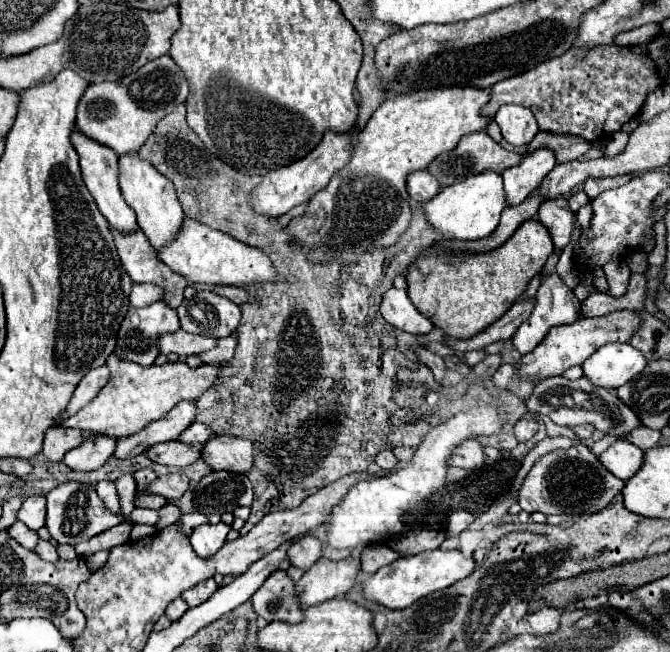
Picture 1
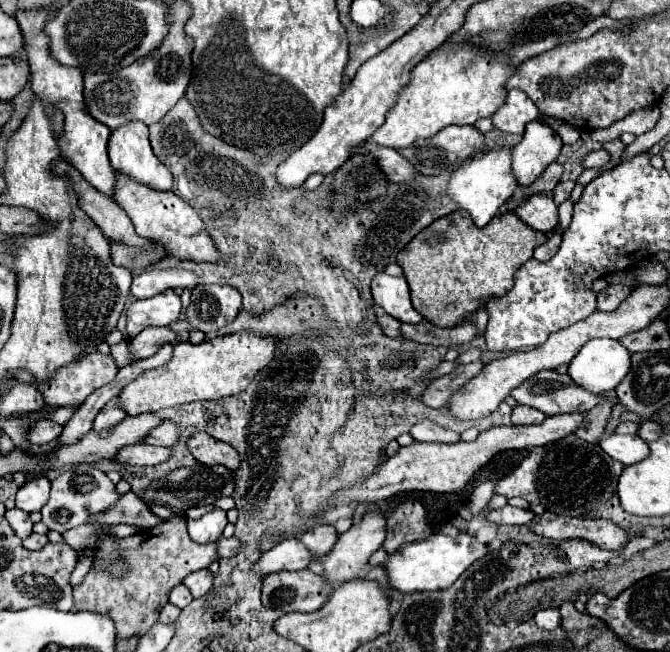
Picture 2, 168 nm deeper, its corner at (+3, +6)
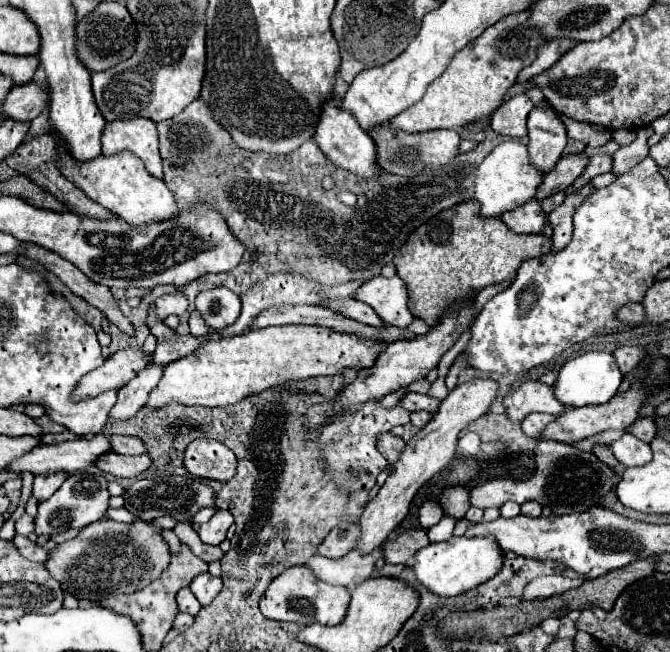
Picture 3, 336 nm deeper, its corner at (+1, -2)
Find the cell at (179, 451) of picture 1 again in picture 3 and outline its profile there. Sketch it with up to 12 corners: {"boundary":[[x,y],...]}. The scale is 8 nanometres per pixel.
{"boundary":[[107,452],[95,466],[117,478],[145,472],[147,454],[125,456]]}

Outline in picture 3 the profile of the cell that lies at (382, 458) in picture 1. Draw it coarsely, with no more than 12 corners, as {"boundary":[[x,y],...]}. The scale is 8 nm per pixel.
{"boundary":[[393,434],[379,438],[377,448],[389,464],[395,464],[405,442]]}

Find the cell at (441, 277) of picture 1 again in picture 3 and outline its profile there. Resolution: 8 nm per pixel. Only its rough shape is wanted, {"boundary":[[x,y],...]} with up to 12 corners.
{"boundary":[[475,200],[421,224],[393,258],[429,326],[551,250],[481,220]]}

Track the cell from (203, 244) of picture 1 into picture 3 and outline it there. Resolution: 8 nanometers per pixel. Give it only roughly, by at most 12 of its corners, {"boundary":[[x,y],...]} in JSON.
{"boundary":[[129,154],[61,172],[91,200],[139,228],[177,218],[163,180]]}

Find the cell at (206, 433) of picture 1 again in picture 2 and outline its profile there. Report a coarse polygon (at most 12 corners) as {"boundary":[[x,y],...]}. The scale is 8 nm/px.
{"boundary":[[159,424],[145,444],[173,446],[177,442],[177,426]]}

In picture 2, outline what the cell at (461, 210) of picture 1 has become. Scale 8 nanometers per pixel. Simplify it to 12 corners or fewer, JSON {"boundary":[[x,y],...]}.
{"boundary":[[511,148],[465,160],[449,196],[485,226],[513,196]]}

